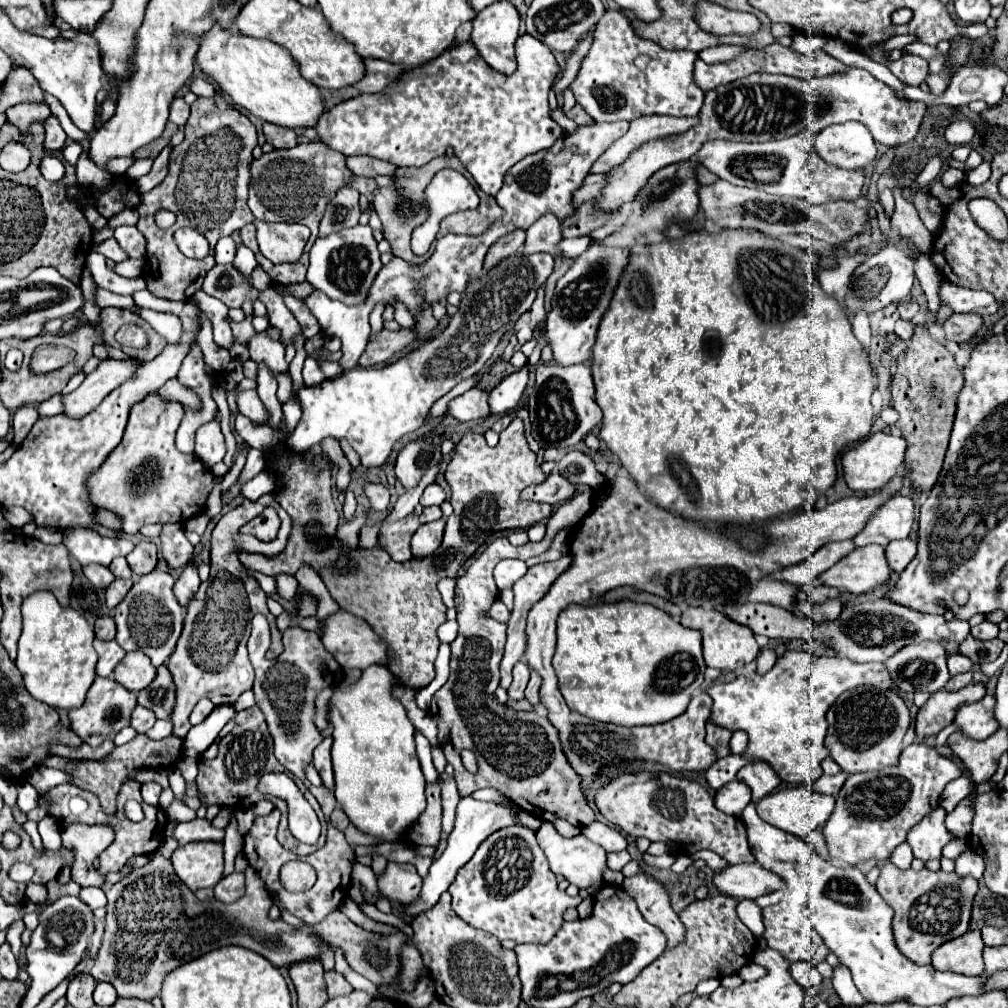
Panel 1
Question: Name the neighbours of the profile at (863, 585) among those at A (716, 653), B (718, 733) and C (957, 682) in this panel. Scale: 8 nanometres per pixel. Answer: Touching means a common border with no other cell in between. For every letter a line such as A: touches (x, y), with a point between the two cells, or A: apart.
A: apart
B: apart
C: apart

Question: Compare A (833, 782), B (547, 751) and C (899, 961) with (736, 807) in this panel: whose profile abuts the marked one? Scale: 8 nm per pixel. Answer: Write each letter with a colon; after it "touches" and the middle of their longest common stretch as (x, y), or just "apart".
A: apart
B: apart
C: touches (744, 808)

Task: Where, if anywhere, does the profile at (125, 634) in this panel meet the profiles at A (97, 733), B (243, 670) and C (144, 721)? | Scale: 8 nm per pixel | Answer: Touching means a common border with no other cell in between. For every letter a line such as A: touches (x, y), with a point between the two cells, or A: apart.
A: apart
B: touches (179, 637)
C: apart

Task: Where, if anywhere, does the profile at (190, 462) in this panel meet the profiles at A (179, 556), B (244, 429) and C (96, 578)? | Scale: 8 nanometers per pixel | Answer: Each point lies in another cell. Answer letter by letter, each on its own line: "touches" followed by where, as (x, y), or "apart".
A: touches (174, 522)
B: apart
C: apart

